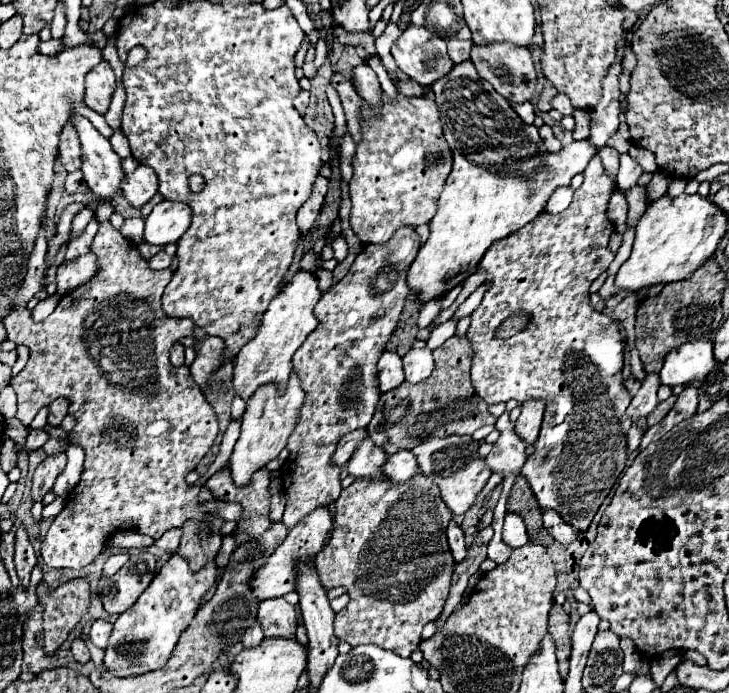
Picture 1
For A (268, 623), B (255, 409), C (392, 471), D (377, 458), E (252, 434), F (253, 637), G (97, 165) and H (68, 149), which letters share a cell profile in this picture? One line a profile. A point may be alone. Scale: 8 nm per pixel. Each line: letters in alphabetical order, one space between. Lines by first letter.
A
B E
C
D
F
G
H

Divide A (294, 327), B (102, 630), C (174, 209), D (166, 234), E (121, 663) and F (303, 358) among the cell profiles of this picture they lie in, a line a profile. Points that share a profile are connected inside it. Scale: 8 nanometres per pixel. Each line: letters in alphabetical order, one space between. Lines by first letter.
A
B
C D
E
F

